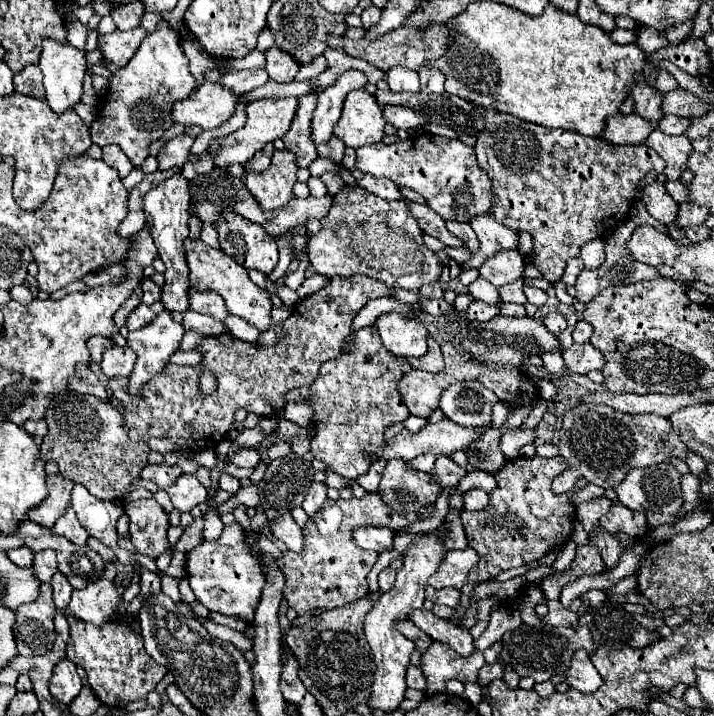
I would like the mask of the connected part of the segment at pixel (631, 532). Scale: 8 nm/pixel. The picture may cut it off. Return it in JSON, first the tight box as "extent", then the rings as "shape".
{"extent":[599,503,647,539],"shape":[[[613,503],[609,513],[601,517],[599,525],[611,535],[623,533],[623,535],[629,535],[633,539],[635,537],[643,537],[647,533],[645,513],[637,513],[637,511],[625,509],[625,505],[621,505],[621,503]]]}

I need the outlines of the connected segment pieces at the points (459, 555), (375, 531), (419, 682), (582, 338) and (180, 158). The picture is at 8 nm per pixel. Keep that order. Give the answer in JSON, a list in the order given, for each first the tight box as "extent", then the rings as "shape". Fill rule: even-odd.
[{"extent":[429,549,479,589],"shape":[[[463,549],[463,551],[449,551],[445,555],[445,561],[439,565],[437,573],[429,577],[429,585],[435,589],[443,587],[455,587],[461,589],[467,581],[467,573],[477,565],[479,557],[473,549]]]},{"extent":[351,527,393,553],"shape":[[[359,527],[351,533],[353,541],[367,551],[383,553],[393,547],[393,533],[387,527]]]},{"extent":[407,665,427,691],"shape":[[[409,665],[409,671],[407,671],[407,687],[411,687],[411,689],[419,689],[419,691],[423,691],[425,687],[427,687],[427,681],[425,681],[425,675],[421,673],[421,669],[419,667],[413,667],[413,665]]]},{"extent":[573,321,593,345],"shape":[[[579,321],[575,325],[575,331],[573,331],[573,341],[583,345],[583,343],[587,343],[591,339],[591,333],[593,333],[593,327],[587,321]]]},{"extent":[157,133,195,171],"shape":[[[183,133],[183,135],[177,135],[175,139],[167,141],[161,149],[159,149],[159,155],[157,155],[157,161],[159,161],[159,169],[165,171],[165,169],[171,169],[175,165],[183,167],[187,163],[187,157],[189,157],[189,149],[193,145],[195,137]]]}]

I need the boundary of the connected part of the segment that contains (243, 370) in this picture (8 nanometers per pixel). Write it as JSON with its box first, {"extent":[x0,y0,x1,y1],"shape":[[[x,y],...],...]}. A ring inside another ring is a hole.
{"extent":[109,277,391,449],"shape":[[[333,277],[329,285],[325,285],[323,289],[319,289],[317,293],[301,299],[293,311],[291,317],[283,323],[283,327],[287,329],[289,337],[279,339],[275,347],[263,347],[259,343],[247,343],[241,341],[237,337],[233,337],[231,333],[223,333],[221,337],[205,337],[203,345],[197,347],[203,353],[203,361],[199,363],[199,367],[181,367],[181,365],[167,365],[159,375],[155,375],[145,387],[143,387],[143,395],[145,399],[133,397],[127,393],[125,385],[129,377],[119,377],[119,379],[109,379],[109,387],[113,397],[117,397],[119,401],[125,403],[125,425],[129,427],[129,437],[133,441],[149,441],[151,437],[159,437],[159,439],[171,439],[173,443],[177,443],[183,449],[215,449],[219,445],[219,439],[223,441],[223,437],[227,435],[227,431],[233,425],[233,415],[239,407],[253,411],[261,417],[269,417],[271,413],[277,415],[283,411],[285,401],[283,395],[295,387],[303,387],[303,385],[311,385],[319,373],[319,367],[329,361],[335,359],[341,353],[341,345],[345,335],[349,335],[351,331],[351,321],[357,315],[357,311],[369,301],[369,299],[377,299],[377,297],[389,297],[391,289],[381,285],[381,281],[371,279],[371,277],[351,277],[349,281],[345,279],[337,279]],[[201,369],[213,369],[213,373],[217,375],[217,391],[209,397],[203,397],[199,393],[199,375]]]}

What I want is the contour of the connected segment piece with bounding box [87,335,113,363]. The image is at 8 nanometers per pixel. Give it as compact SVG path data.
M95 335L95 337L89 337L87 345L89 345L89 351L91 351L91 361L101 363L103 351L109 349L109 347L113 347L113 341L111 341L109 337L99 337L99 335Z

